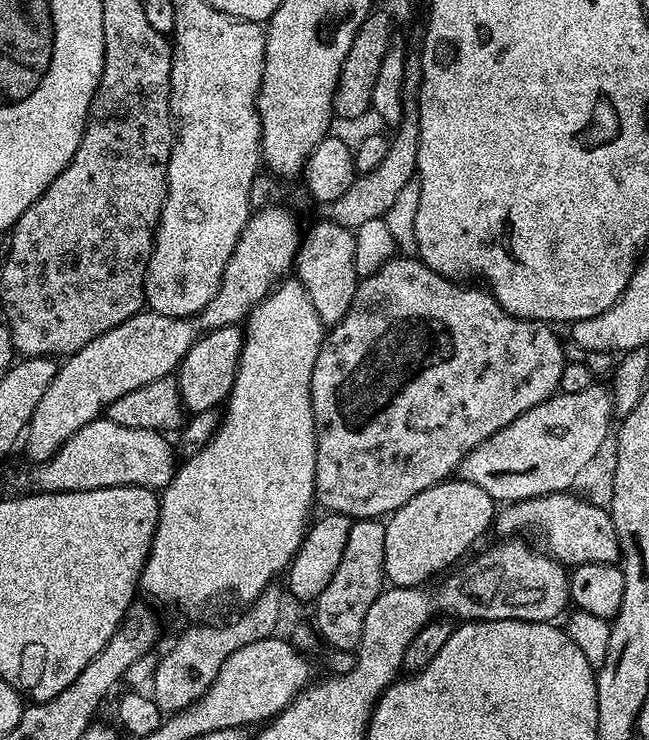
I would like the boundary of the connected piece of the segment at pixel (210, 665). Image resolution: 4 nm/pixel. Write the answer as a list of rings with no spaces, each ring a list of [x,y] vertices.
[[[224,622],[200,624],[197,628],[188,628],[173,642],[172,649],[157,662],[156,673],[152,676],[151,699],[156,701],[156,705],[164,714],[189,708],[208,693],[225,662]]]

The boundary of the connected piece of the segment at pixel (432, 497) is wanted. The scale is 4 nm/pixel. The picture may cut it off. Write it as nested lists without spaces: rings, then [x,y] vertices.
[[[459,478],[441,480],[440,483],[422,490],[422,494],[414,494],[414,498],[410,498],[406,506],[391,513],[384,524],[384,575],[387,583],[394,588],[427,585],[431,576],[439,577],[445,570],[451,569],[451,564],[487,528],[489,531],[493,527],[497,511],[497,501],[490,494],[472,482]]]

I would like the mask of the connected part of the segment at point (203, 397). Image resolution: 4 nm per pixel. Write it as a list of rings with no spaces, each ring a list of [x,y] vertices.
[[[237,325],[222,326],[218,330],[208,332],[190,346],[190,350],[182,359],[178,369],[180,386],[180,403],[189,413],[210,410],[223,405],[232,393],[236,368],[240,365],[240,355],[244,349],[244,334]]]

